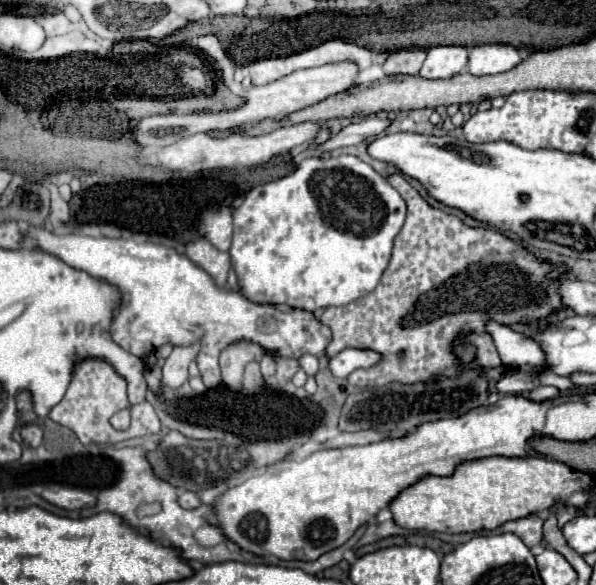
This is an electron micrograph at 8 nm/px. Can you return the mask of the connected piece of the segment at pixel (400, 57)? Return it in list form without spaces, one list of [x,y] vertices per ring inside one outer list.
[[[402,48],[388,56],[384,62],[386,74],[418,74],[426,60],[426,48]]]

